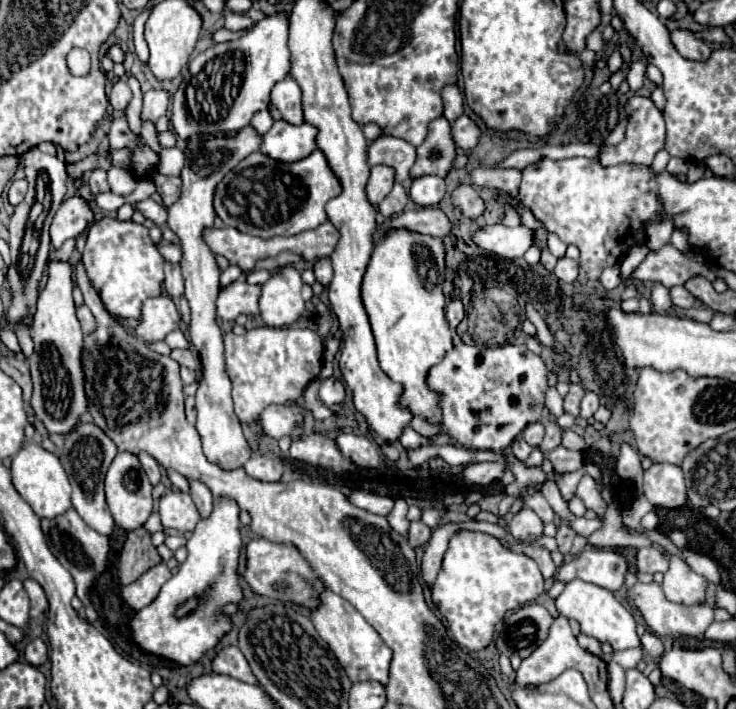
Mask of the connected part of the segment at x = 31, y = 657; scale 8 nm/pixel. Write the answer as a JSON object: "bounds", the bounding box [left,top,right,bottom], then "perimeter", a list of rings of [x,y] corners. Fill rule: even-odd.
{"bounds":[25,639,47,667],"perimeter":[[[33,639],[27,647],[25,647],[25,661],[39,667],[47,661],[47,645],[41,639]]]}

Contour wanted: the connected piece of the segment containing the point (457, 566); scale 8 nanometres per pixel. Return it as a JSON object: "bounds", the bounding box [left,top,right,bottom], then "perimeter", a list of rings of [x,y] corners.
{"bounds":[431,531,545,651],"perimeter":[[[461,531],[449,541],[443,567],[431,587],[431,599],[439,613],[447,619],[459,647],[483,651],[491,643],[493,629],[505,613],[535,601],[543,591],[545,581],[533,559],[505,549],[487,533]]]}

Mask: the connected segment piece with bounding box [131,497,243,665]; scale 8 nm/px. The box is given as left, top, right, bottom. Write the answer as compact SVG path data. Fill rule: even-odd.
M215 497L213 499L213 511L207 519L201 519L195 531L191 533L187 541L187 559L181 563L179 571L161 587L159 595L155 597L153 603L143 607L133 619L131 619L131 631L133 631L133 641L147 653L173 659L181 665L193 665L201 661L203 655L213 651L217 643L231 631L233 623L227 613L223 613L223 607L227 603L239 603L243 599L243 587L239 585L239 555L243 547L241 539L241 521L239 521L239 505L231 497Z

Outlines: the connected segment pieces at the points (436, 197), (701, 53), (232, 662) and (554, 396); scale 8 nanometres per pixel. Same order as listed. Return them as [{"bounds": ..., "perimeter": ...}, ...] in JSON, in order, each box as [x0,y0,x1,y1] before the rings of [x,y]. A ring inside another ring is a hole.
[{"bounds":[409,175,445,207],"perimeter":[[[425,175],[413,179],[409,197],[419,207],[437,207],[445,195],[445,181],[435,175]]]},{"bounds":[671,29,711,61],"perimeter":[[[673,29],[671,31],[671,41],[677,47],[677,51],[687,59],[705,61],[711,55],[709,45],[703,39],[695,37],[695,33],[689,31],[689,29]]]},{"bounds":[213,647,259,685],"perimeter":[[[223,647],[213,659],[213,671],[219,675],[227,675],[227,677],[251,683],[251,685],[259,685],[257,677],[253,675],[253,671],[239,647]]]},{"bounds":[547,387,563,415],"perimeter":[[[553,387],[547,389],[547,409],[553,415],[563,415],[563,399],[559,397],[559,393]]]}]

